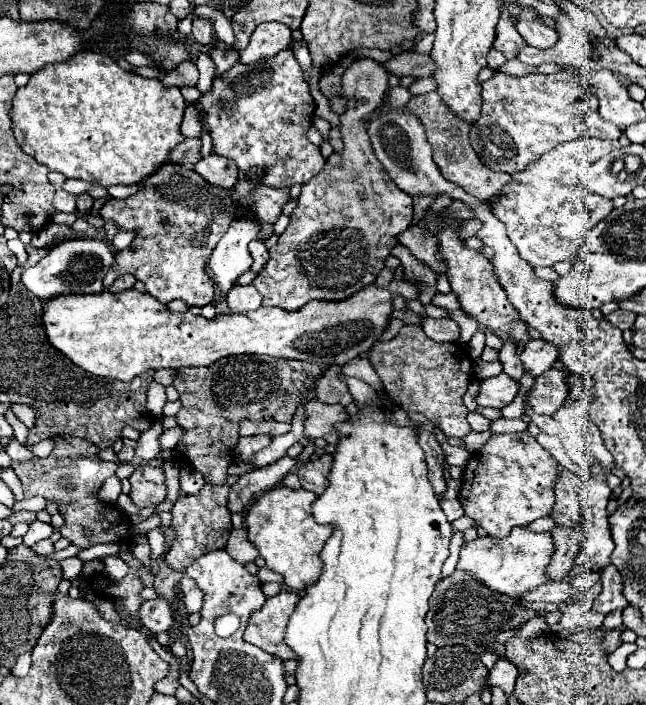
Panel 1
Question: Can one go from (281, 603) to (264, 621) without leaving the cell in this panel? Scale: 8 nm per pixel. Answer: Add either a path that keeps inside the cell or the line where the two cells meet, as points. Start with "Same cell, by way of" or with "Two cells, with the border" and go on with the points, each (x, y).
Same cell, by way of (269, 610)

